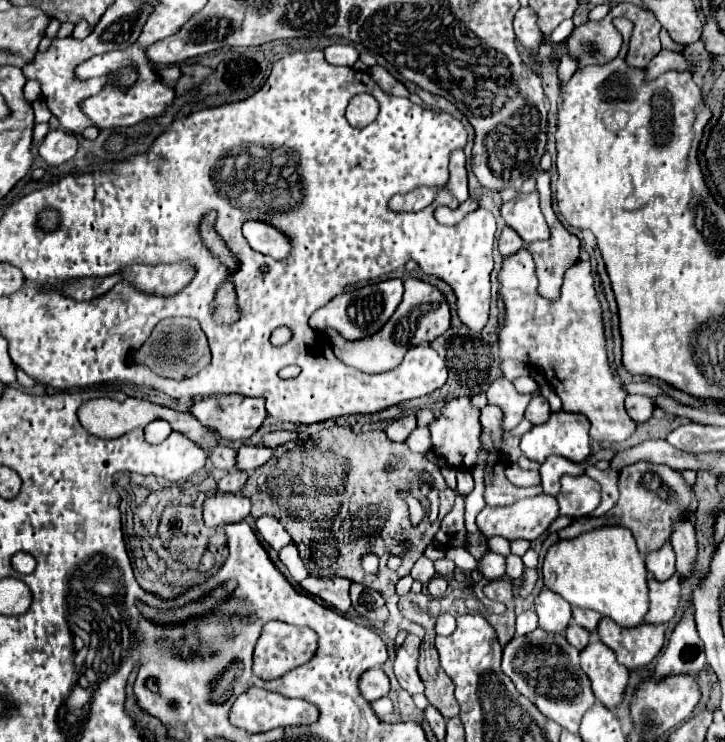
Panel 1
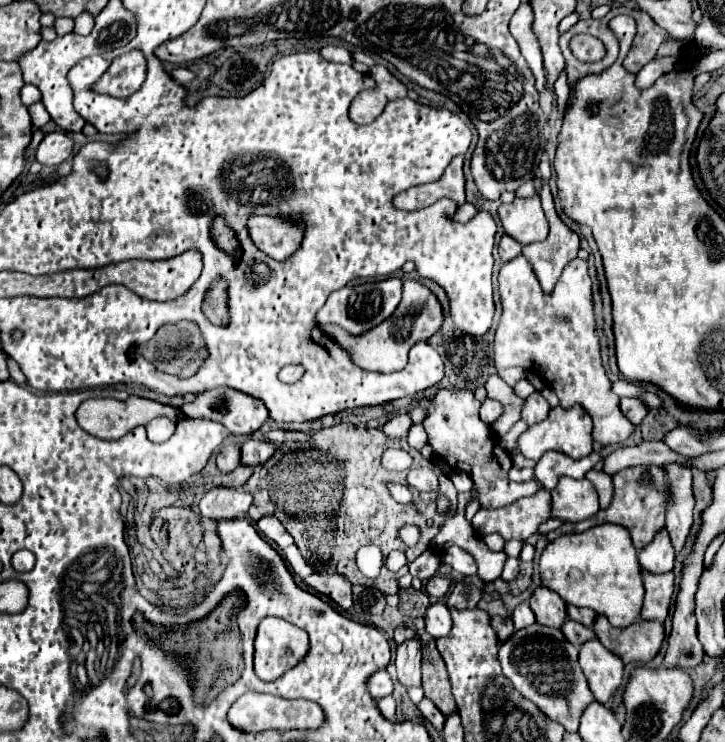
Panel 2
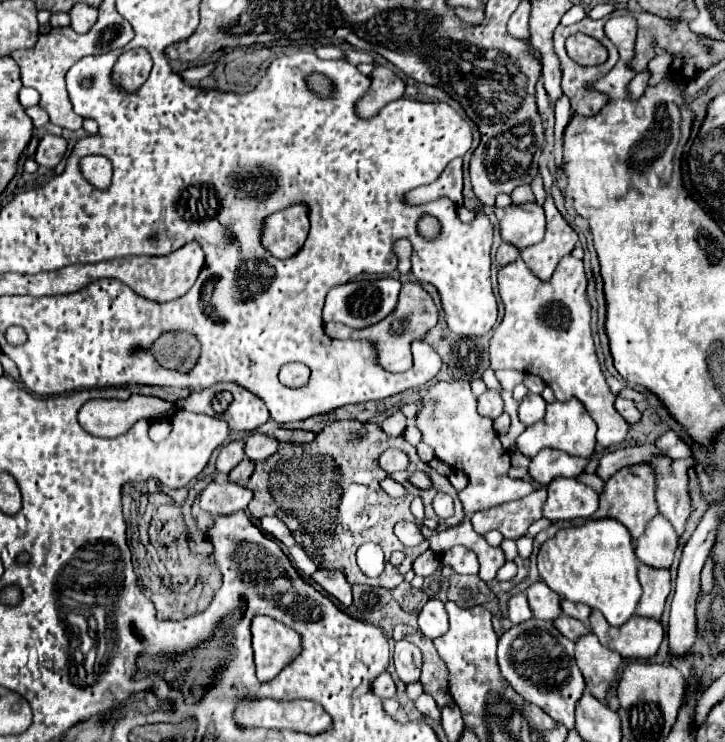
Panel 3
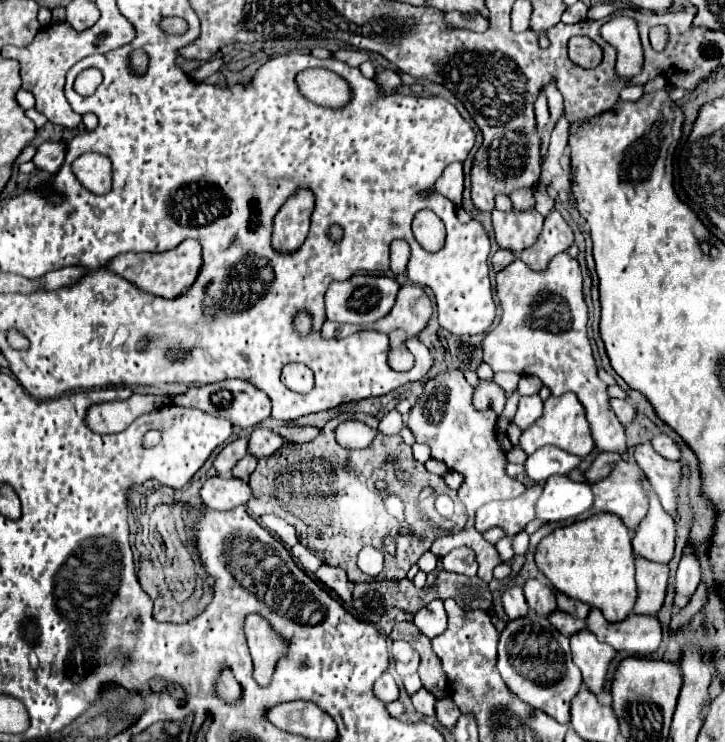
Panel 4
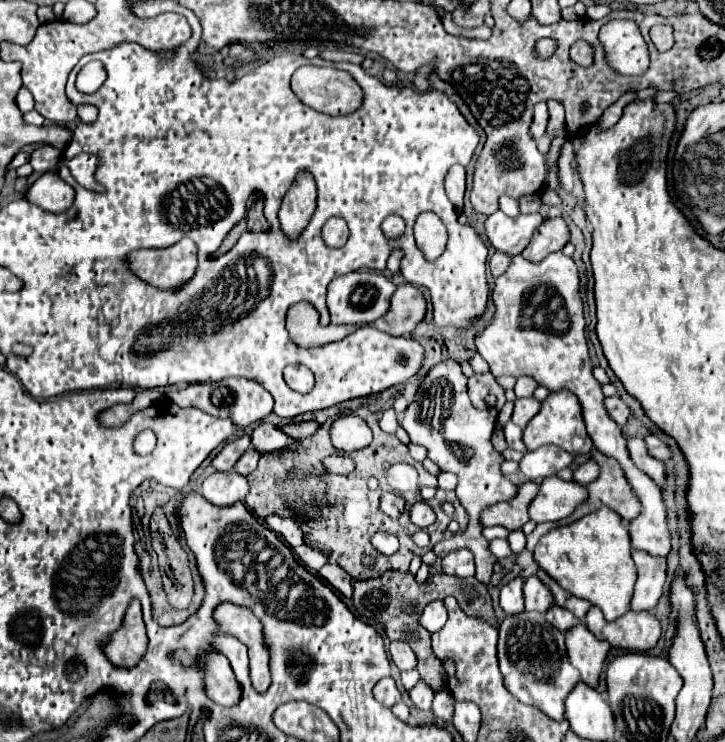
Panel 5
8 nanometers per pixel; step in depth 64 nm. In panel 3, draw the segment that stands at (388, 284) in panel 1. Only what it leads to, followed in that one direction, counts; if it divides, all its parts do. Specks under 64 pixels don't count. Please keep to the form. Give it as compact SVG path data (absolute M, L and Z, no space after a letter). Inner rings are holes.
M380 278L376 282L348 282L342 286L332 288L326 296L324 304L324 322L342 322L350 328L368 328L380 320L384 320L396 306L398 302L398 292L400 292L400 280L396 278Z

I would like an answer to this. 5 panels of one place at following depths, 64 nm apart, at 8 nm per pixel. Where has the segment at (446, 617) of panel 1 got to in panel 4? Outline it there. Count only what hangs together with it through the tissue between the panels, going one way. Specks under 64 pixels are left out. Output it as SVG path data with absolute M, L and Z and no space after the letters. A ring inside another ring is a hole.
M440 598L428 602L424 608L420 608L416 612L416 618L414 618L414 624L420 628L422 634L426 634L428 638L436 638L444 632L444 628L448 626L446 624L446 610L444 610L444 604Z

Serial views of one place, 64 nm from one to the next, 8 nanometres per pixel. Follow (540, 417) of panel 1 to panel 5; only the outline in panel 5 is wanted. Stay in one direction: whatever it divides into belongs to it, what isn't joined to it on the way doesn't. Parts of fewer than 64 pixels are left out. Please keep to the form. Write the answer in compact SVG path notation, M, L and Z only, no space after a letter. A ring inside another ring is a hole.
M530 396L530 398L518 398L516 406L514 406L512 422L518 424L520 428L524 428L532 420L532 416L538 414L538 410L540 410L540 402L534 396Z

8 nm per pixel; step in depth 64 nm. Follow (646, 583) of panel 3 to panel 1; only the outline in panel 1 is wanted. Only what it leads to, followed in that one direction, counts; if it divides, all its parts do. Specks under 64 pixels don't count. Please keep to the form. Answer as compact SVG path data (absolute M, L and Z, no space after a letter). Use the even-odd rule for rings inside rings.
M674 574L672 580L666 580L666 584L658 584L656 580L650 580L648 586L650 586L650 610L644 622L668 624L678 614L682 600L682 586L678 576Z

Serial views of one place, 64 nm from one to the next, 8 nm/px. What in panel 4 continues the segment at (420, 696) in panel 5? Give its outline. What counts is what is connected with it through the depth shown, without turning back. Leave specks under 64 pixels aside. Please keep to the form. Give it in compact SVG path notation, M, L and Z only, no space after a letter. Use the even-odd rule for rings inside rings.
M420 690L418 694L414 694L412 696L412 704L414 704L414 708L420 712L420 714L424 714L424 716L434 716L436 712L434 712L434 704L436 704L436 698L428 692L428 690Z

